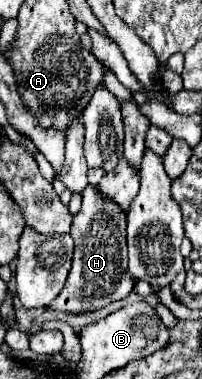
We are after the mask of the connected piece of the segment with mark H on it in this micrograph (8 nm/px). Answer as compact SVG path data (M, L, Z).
M86 186L82 194L82 210L72 220L70 236L74 238L74 260L64 290L48 310L84 314L104 308L116 300L126 298L134 288L134 278L128 272L128 250L124 242L126 214L112 202L98 202L98 188Z

